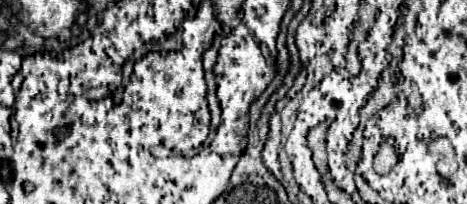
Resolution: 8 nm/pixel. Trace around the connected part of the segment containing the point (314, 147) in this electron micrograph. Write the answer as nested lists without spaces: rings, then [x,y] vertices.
[[[328,120],[314,128],[314,134],[311,134],[311,142],[307,143],[312,151],[314,165],[322,176],[322,170],[326,171],[327,150],[325,136],[328,130]]]

